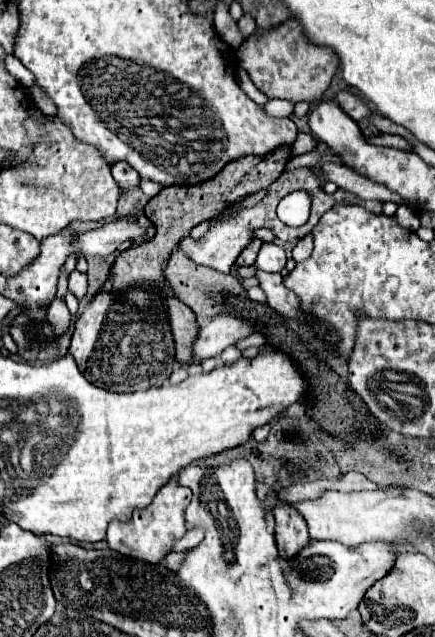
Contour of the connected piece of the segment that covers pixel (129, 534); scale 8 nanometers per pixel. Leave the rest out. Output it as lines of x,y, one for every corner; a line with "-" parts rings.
172,477
152,499
152,503
144,509
134,509
132,511
132,519
130,521
110,521
108,525
108,533
106,533
106,541
110,545
110,549
134,557
134,559
142,559
148,563
160,563
164,561
166,553
170,551
170,547
174,545
176,539
180,539
186,533
186,525
184,525
184,507
190,503
190,489
182,487
178,483
178,477

